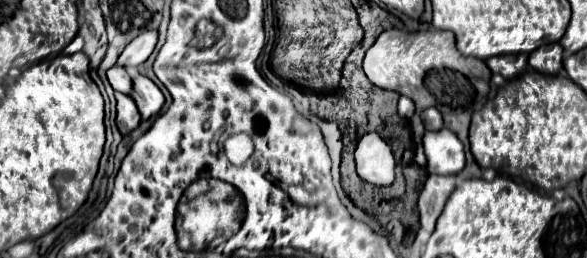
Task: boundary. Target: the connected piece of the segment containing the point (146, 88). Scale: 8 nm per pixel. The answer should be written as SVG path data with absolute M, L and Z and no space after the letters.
M136 75L134 77L134 89L130 93L130 97L136 101L138 111L142 115L142 119L150 119L152 115L156 115L162 105L164 105L164 95L158 89L158 85L154 81L150 81L144 75Z

